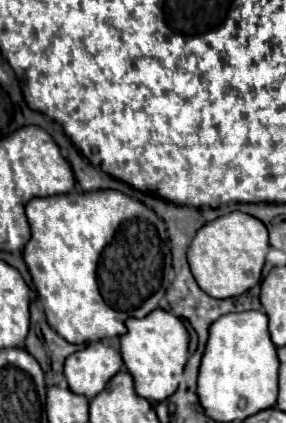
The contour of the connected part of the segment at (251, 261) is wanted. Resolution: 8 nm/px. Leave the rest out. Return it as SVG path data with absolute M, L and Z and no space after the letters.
M231 212L205 224L195 234L187 258L201 290L205 290L213 298L233 298L259 284L267 250L269 240L265 224L251 214Z

